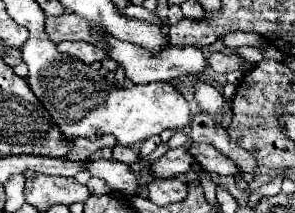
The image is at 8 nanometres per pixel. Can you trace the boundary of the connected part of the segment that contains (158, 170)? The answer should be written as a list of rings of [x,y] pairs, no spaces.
[[[185,146],[173,148],[151,164],[151,174],[155,178],[173,178],[173,176],[189,172],[191,162],[193,162],[193,156],[189,156],[189,152],[185,152]]]

